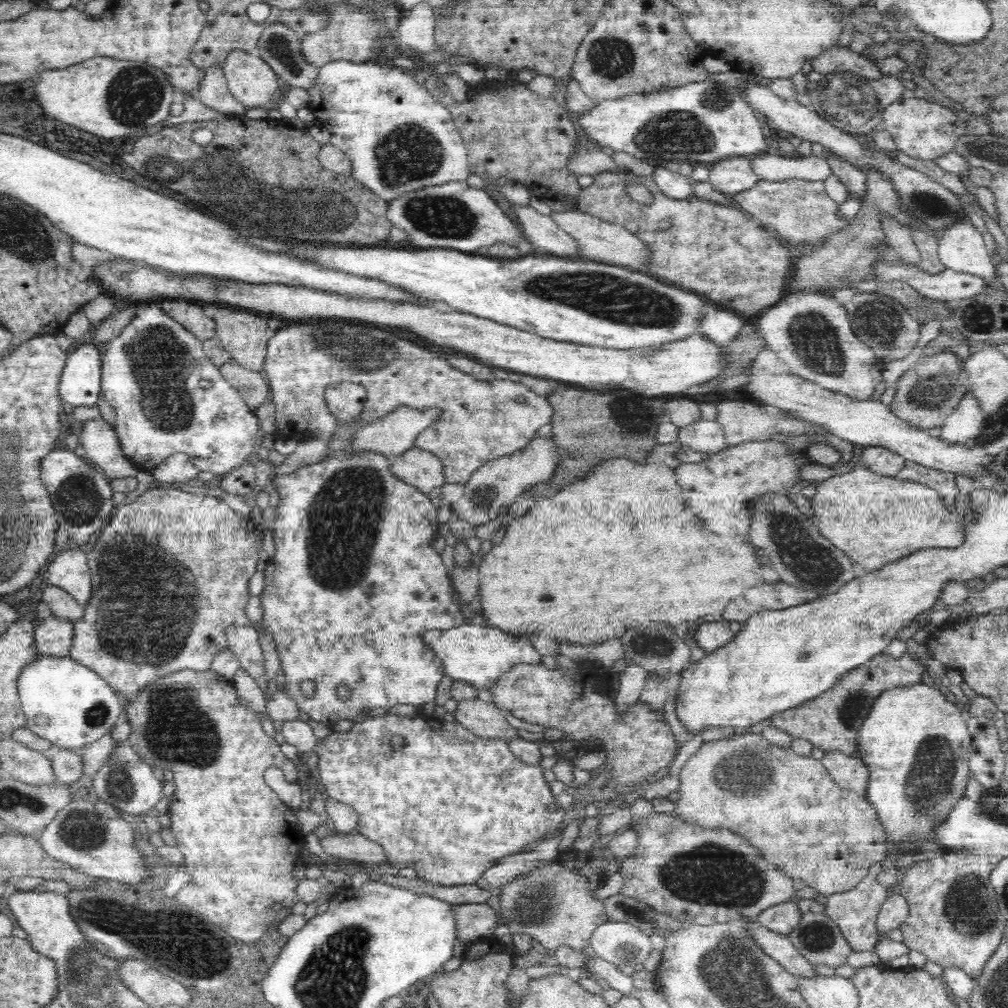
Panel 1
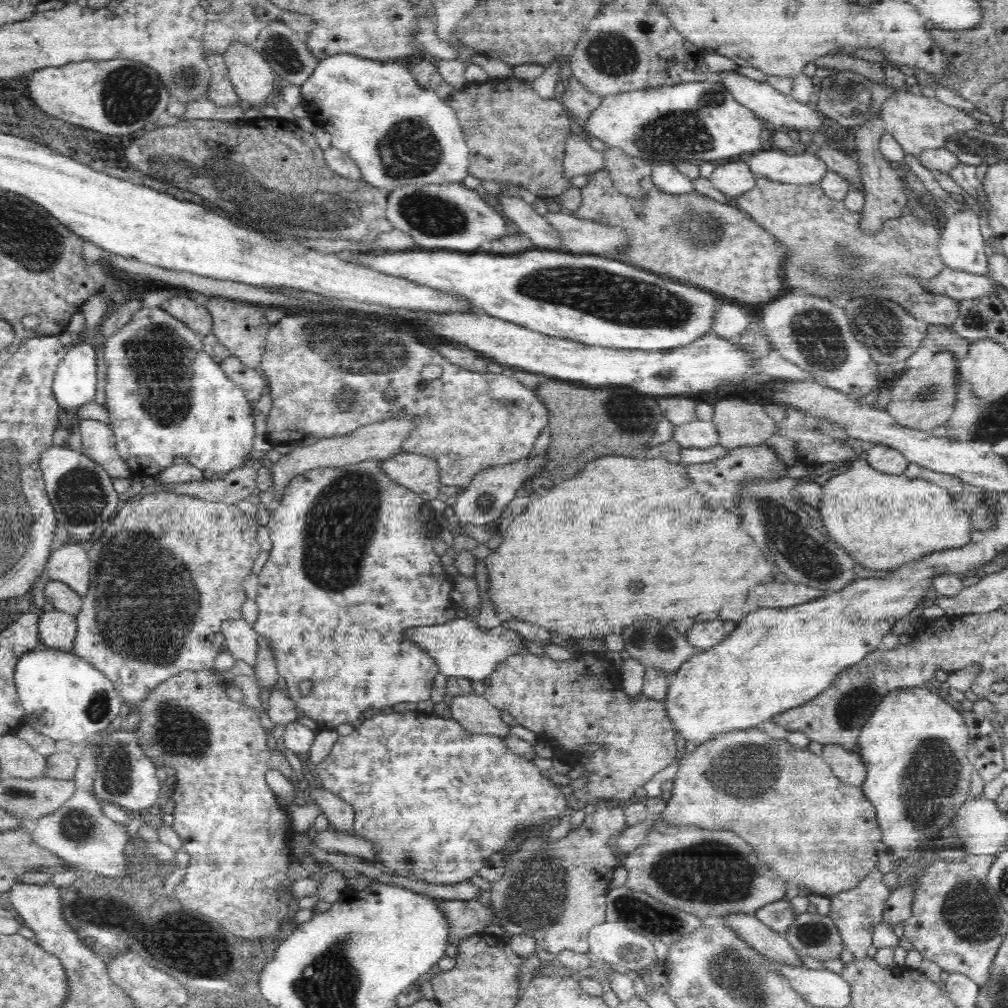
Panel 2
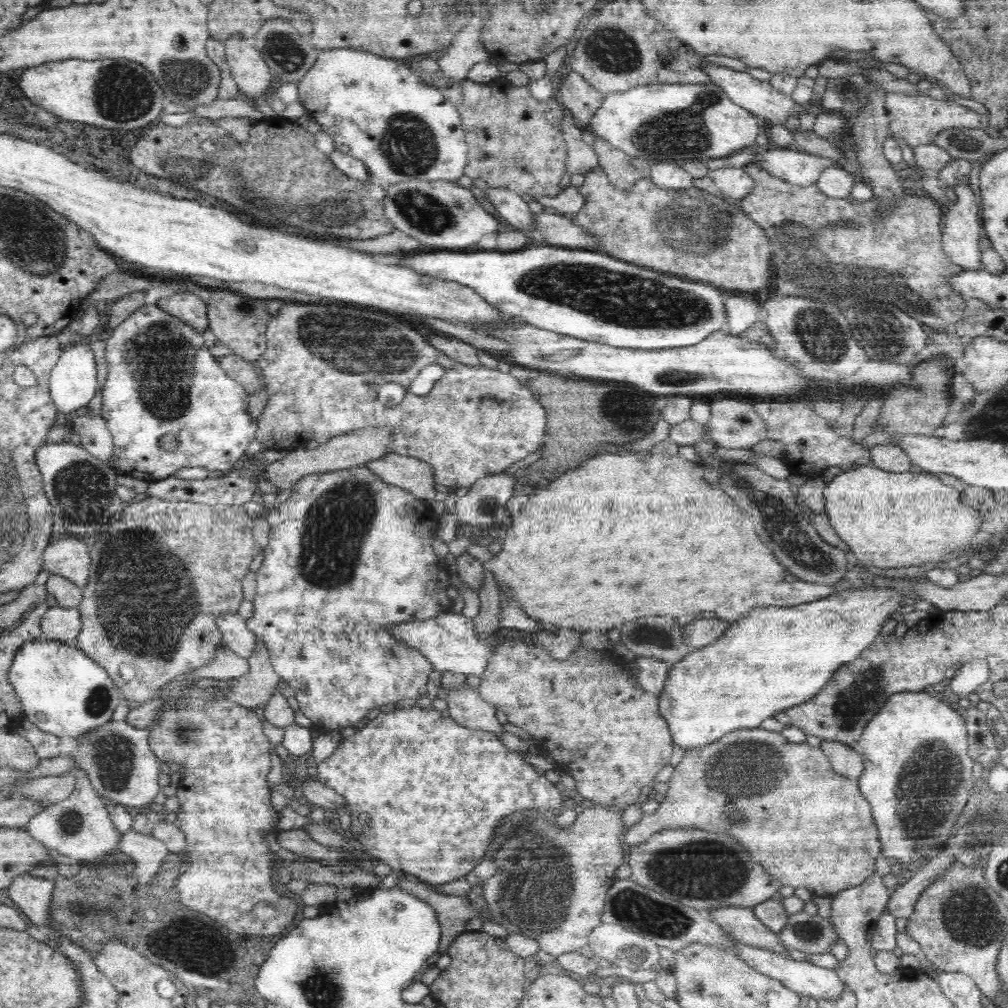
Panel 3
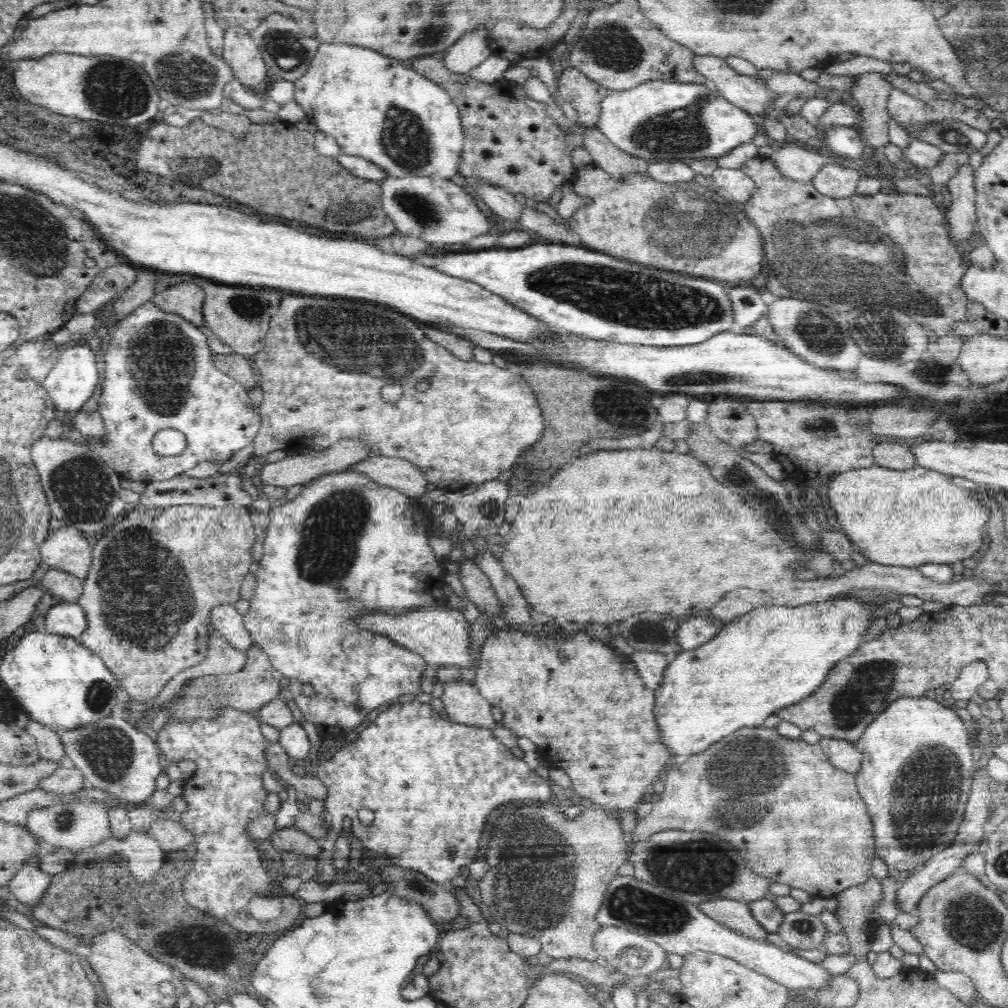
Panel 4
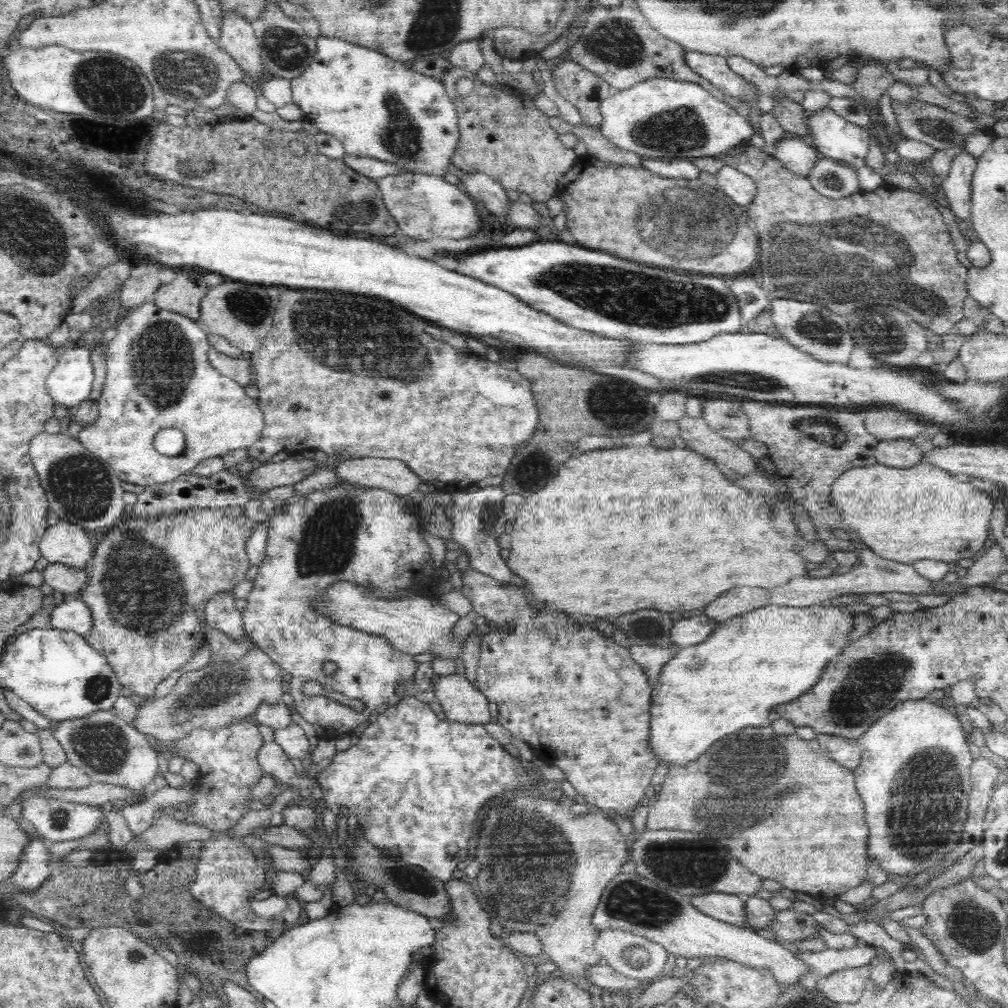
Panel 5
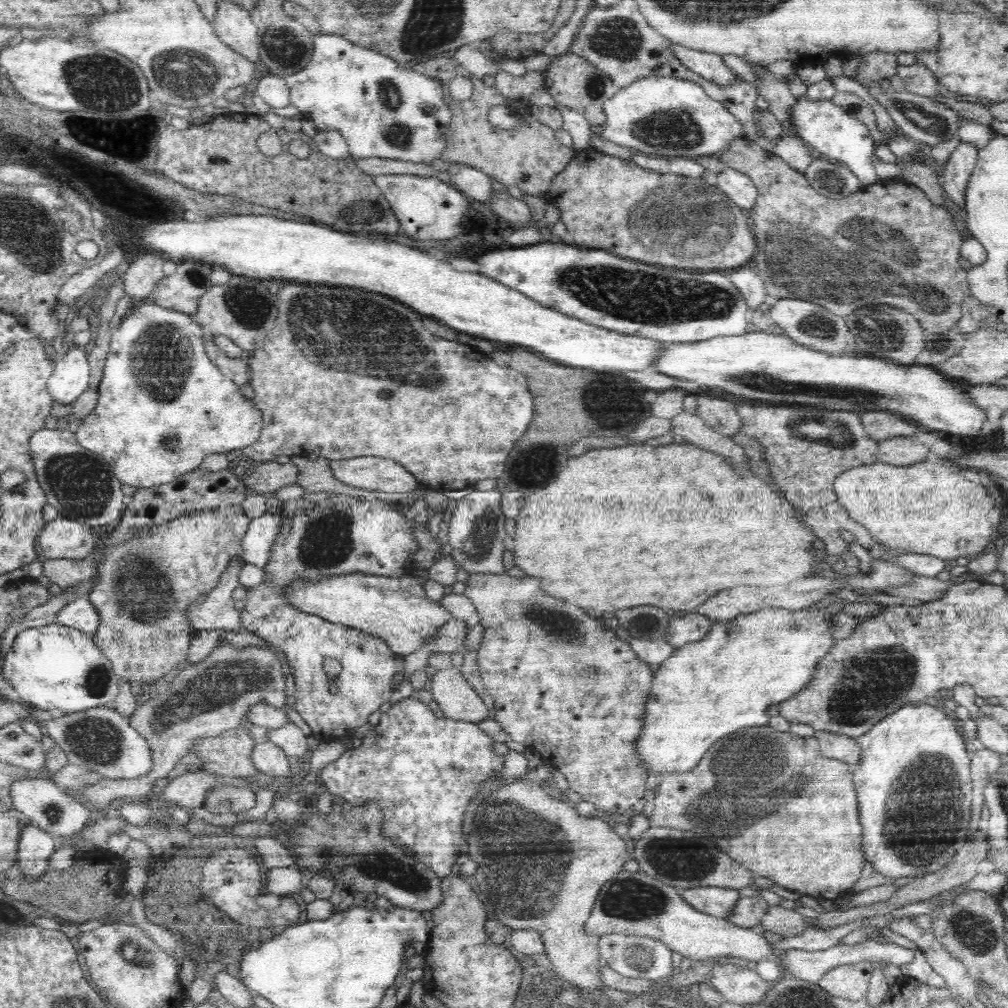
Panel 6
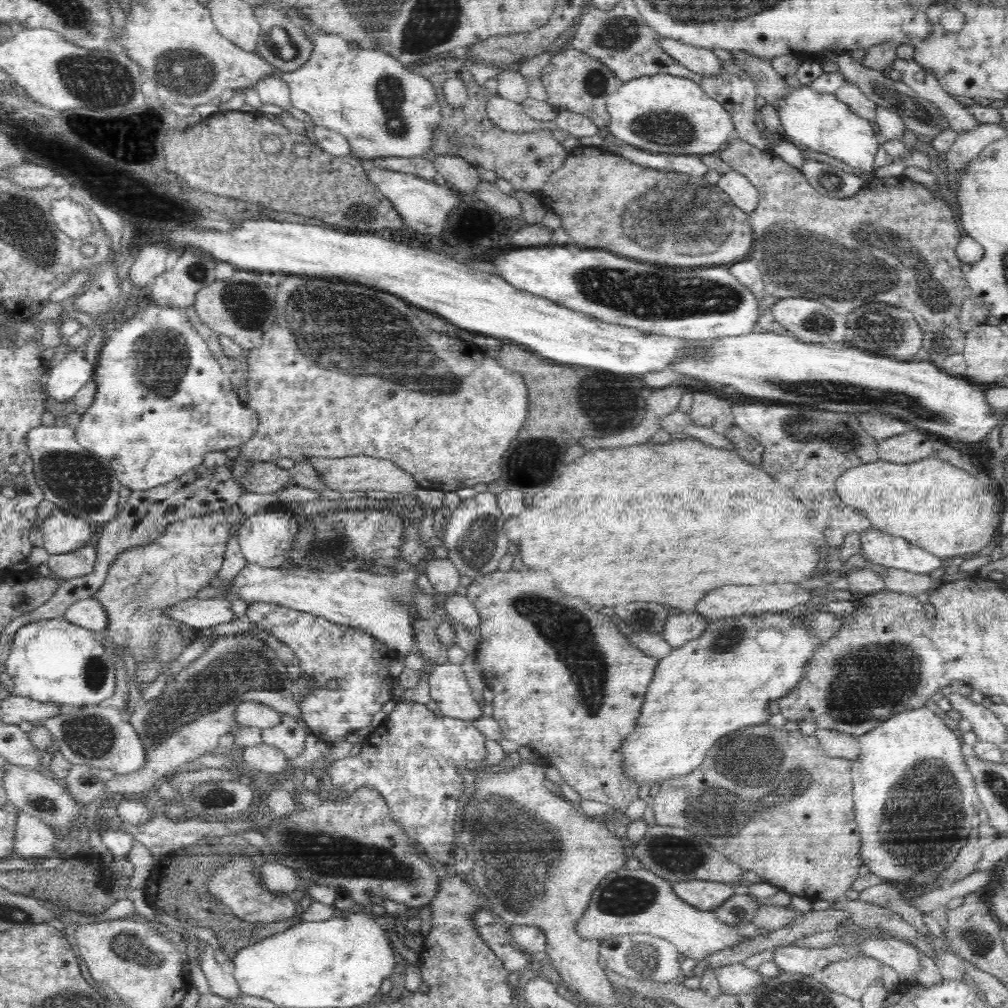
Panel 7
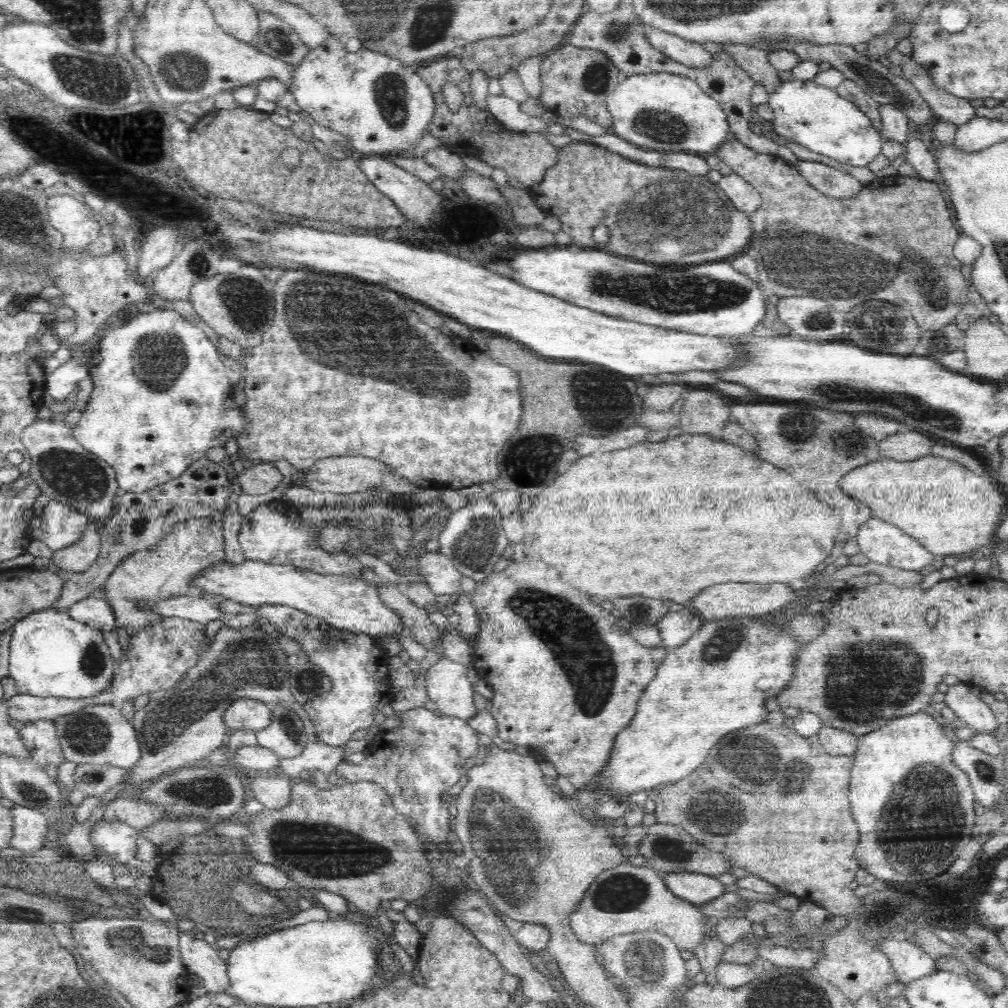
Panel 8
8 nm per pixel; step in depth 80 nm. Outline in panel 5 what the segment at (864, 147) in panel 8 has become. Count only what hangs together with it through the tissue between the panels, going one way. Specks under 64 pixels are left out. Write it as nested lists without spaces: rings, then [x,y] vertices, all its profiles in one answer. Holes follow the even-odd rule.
[[[824,107],[805,116],[805,123],[809,134],[807,141],[817,148],[823,158],[833,159],[849,165],[856,170],[862,192],[872,192],[885,186],[883,173],[875,171],[866,165],[865,158],[868,156],[871,136],[866,130],[834,113],[830,107]]]

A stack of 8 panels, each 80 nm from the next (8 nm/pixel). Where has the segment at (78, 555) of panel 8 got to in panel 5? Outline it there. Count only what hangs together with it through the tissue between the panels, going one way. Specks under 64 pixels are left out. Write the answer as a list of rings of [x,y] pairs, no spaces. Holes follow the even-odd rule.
[[[60,563],[46,564],[41,574],[44,582],[52,586],[53,590],[67,594],[67,598],[72,598],[73,593],[78,596],[88,581],[86,570]]]

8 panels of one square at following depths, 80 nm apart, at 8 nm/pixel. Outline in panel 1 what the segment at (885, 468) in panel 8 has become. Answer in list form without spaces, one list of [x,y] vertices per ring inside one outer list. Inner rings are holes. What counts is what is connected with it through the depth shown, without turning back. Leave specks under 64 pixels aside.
[[[862,460],[858,461],[854,468],[852,468],[849,472],[832,476],[825,481],[816,484],[816,494],[812,496],[810,502],[815,514],[812,517],[812,519],[814,519],[813,526],[816,526],[818,531],[820,531],[820,534],[828,538],[828,540],[830,540],[836,548],[840,548],[842,552],[846,552],[846,554],[848,554],[854,562],[858,562],[858,564],[860,564],[868,572],[872,572],[883,565],[888,564],[888,562],[896,562],[896,560],[900,560],[900,558],[906,558],[906,556],[914,554],[916,550],[953,549],[961,544],[964,544],[964,524],[962,523],[962,519],[957,516],[955,512],[948,511],[948,507],[944,505],[944,499],[940,497],[938,491],[918,482],[902,480],[899,476],[880,476],[878,473],[870,471],[868,467],[864,467],[864,465],[862,465]]]

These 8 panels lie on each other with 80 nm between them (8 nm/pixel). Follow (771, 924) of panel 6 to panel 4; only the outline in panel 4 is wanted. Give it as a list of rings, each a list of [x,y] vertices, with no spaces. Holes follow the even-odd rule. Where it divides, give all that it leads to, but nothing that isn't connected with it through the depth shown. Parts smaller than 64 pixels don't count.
[[[799,910],[784,913],[784,920],[778,926],[777,933],[792,948],[806,950],[823,946],[828,931],[818,915],[812,916]]]

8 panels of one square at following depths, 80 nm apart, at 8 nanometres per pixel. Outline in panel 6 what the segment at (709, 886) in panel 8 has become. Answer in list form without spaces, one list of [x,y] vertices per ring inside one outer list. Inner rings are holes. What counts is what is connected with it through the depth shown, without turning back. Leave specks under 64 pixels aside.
[[[694,887],[680,891],[680,896],[700,912],[717,918],[728,918],[737,900],[744,897],[739,890],[722,887]]]

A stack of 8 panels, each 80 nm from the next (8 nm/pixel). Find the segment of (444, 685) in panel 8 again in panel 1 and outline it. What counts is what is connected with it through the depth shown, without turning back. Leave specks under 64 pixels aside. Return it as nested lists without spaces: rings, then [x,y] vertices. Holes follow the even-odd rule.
[[[462,700],[454,716],[464,728],[480,737],[509,741],[519,736],[518,729],[506,721],[505,712],[490,702]]]

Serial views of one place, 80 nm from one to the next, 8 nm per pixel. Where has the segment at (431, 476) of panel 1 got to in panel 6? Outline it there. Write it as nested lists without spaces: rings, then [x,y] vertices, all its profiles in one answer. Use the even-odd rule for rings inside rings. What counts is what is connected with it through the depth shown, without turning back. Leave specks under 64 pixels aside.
[[[375,456],[329,460],[334,478],[346,486],[382,492],[410,492],[420,488],[415,476],[399,462]]]

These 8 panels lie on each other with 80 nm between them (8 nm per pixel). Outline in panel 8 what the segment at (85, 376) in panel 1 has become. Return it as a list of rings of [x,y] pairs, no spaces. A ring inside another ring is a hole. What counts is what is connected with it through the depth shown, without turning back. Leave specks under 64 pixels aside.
[[[75,355],[70,362],[47,374],[45,392],[54,400],[62,402],[70,392],[76,390],[79,382],[89,372],[89,366],[89,363],[79,363]]]

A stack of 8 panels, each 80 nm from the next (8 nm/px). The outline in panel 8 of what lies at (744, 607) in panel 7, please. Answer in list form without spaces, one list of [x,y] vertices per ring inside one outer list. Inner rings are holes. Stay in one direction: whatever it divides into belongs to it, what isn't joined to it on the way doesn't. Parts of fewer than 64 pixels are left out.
[[[728,582],[728,584],[718,584],[718,586],[706,588],[698,596],[694,596],[694,600],[690,600],[690,604],[684,606],[697,612],[705,621],[742,615],[762,618],[762,614],[774,612],[774,610],[784,606],[784,604],[788,604],[794,598],[796,598],[796,590],[791,589],[789,583],[742,584],[742,582]]]

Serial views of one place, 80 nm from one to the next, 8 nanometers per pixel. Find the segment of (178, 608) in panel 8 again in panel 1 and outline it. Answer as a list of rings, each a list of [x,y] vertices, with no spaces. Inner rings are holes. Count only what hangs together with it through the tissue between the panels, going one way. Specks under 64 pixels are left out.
[[[251,624],[228,625],[225,630],[227,649],[238,658],[241,669],[253,679],[264,676],[266,669],[259,632]]]

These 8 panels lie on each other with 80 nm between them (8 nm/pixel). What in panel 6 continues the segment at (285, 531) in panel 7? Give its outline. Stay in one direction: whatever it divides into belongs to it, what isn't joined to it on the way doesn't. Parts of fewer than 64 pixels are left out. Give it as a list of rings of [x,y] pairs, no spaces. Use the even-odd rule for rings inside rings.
[[[266,513],[251,519],[241,540],[243,558],[248,564],[262,567],[270,562],[274,540],[280,536],[284,516]]]

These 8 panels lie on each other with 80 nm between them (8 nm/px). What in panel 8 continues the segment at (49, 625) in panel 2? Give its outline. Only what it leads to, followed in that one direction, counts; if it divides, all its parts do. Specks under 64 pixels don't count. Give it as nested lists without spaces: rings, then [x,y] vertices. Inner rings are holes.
[[[95,595],[72,603],[68,615],[98,632],[107,633],[116,629],[116,617],[110,603]]]

